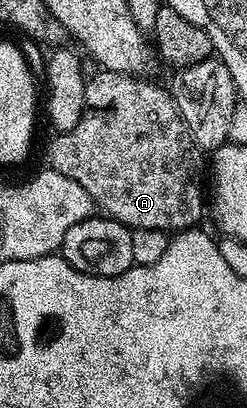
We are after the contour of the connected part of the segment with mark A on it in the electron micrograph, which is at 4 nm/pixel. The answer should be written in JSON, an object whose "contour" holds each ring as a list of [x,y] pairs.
{"contour":[[[103,70],[97,71],[97,73],[97,76],[89,75],[87,77],[84,109],[82,110],[82,118],[78,118],[78,126],[74,126],[74,130],[69,132],[53,135],[52,145],[48,148],[48,160],[52,163],[49,164],[51,171],[78,182],[78,186],[82,186],[82,190],[86,190],[86,194],[90,194],[93,205],[101,213],[111,216],[112,219],[118,222],[122,222],[128,228],[162,230],[169,234],[175,234],[183,232],[186,228],[197,227],[201,223],[199,220],[203,218],[204,214],[206,216],[206,156],[194,142],[194,138],[190,134],[190,130],[174,102],[171,91],[167,87],[159,88],[158,85],[144,80],[148,78],[141,78],[136,74],[105,72]]]}

